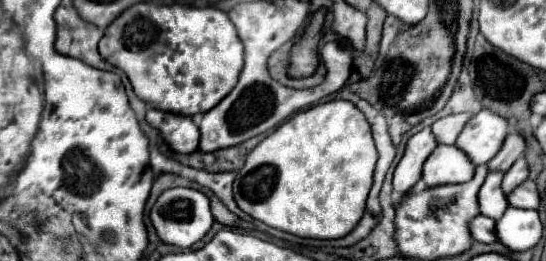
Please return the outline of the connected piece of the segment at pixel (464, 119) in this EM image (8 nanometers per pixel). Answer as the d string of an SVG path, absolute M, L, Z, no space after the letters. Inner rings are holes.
M458 113L458 115L448 115L438 119L432 125L434 135L438 137L438 143L456 143L458 135L462 133L462 127L466 127L466 123L470 121L472 113Z

